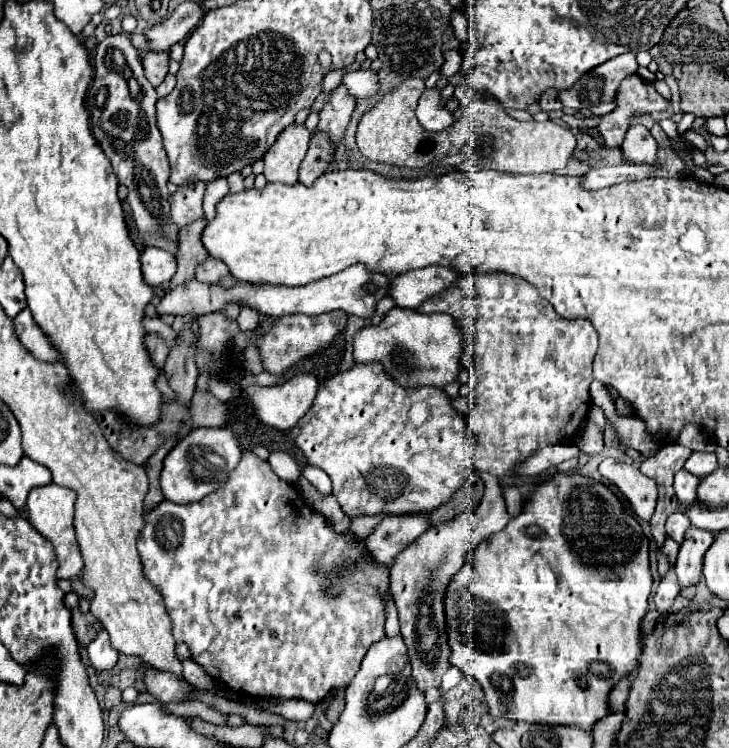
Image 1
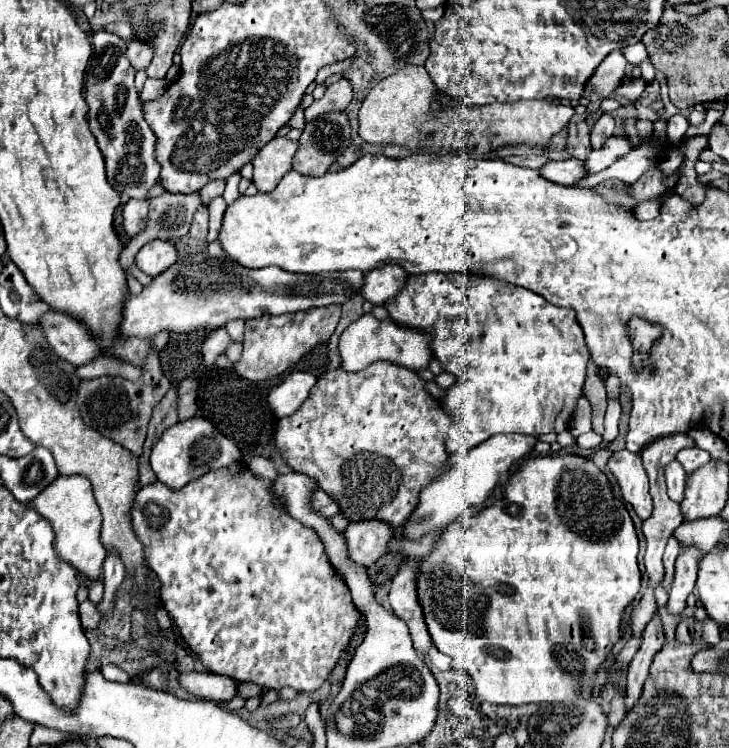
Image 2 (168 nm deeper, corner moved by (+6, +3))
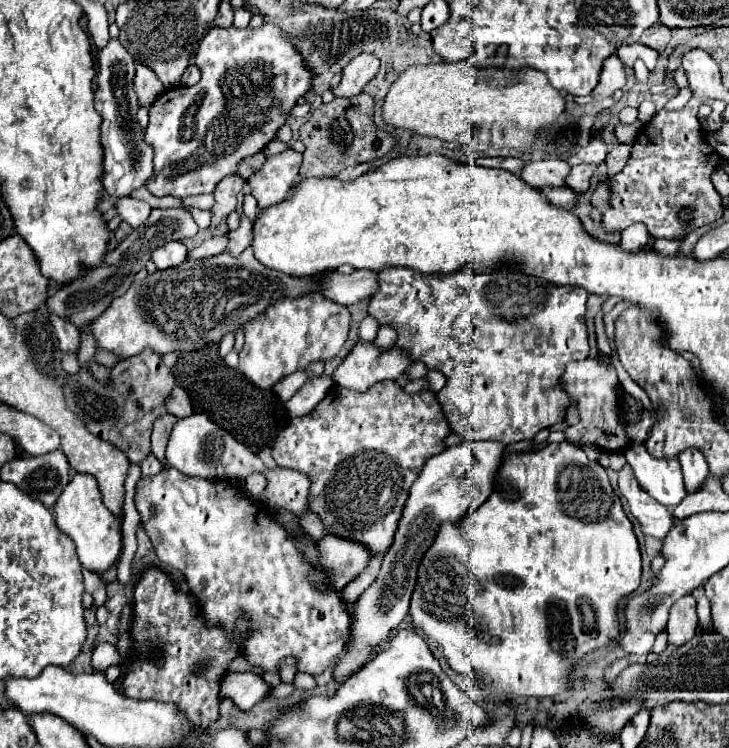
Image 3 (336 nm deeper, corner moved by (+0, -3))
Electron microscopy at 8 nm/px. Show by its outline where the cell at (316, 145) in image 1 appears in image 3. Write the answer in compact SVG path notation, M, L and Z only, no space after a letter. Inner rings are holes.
M361 93L351 99L333 99L327 105L317 107L311 119L301 127L299 141L305 145L301 177L335 177L339 171L363 161L373 161L391 151L395 139L377 129L373 123L373 99Z

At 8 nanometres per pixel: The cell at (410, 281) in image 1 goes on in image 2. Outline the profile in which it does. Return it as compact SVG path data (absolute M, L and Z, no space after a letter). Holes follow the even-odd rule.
M385 263L383 267L365 273L365 285L361 287L361 295L373 305L383 305L403 289L407 275L409 273L399 265Z

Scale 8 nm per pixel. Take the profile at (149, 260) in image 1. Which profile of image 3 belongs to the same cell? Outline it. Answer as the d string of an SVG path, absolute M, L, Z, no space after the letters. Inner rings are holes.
M179 241L167 243L159 249L155 249L155 253L151 253L151 259L157 269L169 269L169 267L181 265L185 261L185 257L187 257L187 247Z

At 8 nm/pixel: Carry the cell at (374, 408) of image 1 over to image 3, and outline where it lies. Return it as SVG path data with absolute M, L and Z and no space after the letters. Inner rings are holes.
M381 381L381 383L375 383L373 387L369 387L367 391L351 391L351 389L345 389L345 387L333 387L327 397L305 417L293 417L291 423L287 425L287 429L283 429L283 433L279 433L279 437L275 439L275 445L273 445L273 459L277 461L279 467L289 467L289 469L297 469L305 475L309 475L311 479L311 495L309 495L309 503L311 503L311 511L317 513L321 517L321 521L327 525L327 529L333 533L333 535L339 535L339 537L345 537L345 539L353 539L353 541L359 541L363 545L367 545L371 549L371 553L383 553L391 547L393 539L395 539L395 533L397 533L397 527L399 527L399 519L401 519L401 513L403 513L403 507L409 499L409 489L411 485L415 483L415 479L419 477L425 461L441 451L447 449L445 445L445 439L447 435L451 433L449 425L447 425L447 419L443 417L443 411L439 409L439 403L435 399L435 393L433 391L421 391L421 393L405 393L403 387L399 387L395 381Z

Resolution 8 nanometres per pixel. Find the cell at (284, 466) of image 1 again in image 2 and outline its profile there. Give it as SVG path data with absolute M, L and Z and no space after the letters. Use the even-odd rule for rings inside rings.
M253 457L247 463L249 471L253 471L257 477L265 477L265 479L275 479L277 477L277 469L275 465L267 459L267 457Z

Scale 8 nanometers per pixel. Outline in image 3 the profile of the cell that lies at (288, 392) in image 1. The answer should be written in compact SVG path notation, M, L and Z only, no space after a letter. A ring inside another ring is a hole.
M319 375L319 377L311 377L287 403L287 411L291 417L297 415L309 415L317 403L327 395L327 391L333 387L333 379L327 375Z

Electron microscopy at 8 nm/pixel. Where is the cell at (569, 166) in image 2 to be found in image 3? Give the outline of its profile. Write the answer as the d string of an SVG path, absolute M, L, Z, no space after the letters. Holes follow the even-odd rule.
M555 159L555 161L535 161L527 163L521 179L527 181L535 189L545 189L545 187L563 187L565 179L571 171L571 165L567 161Z

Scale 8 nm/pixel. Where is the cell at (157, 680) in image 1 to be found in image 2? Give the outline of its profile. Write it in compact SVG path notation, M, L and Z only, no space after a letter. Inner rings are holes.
M179 673L179 683L193 695L215 703L227 703L237 695L237 681L213 673Z

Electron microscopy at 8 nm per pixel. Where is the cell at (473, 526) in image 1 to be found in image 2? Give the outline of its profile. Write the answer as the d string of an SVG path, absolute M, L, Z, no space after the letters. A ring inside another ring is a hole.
M409 559L397 571L397 575L393 577L389 603L391 603L393 611L395 611L395 615L401 617L407 623L417 653L427 655L429 649L433 647L433 643L431 643L431 637L427 633L423 611L421 611L419 601L417 601L415 577L417 577L417 559Z

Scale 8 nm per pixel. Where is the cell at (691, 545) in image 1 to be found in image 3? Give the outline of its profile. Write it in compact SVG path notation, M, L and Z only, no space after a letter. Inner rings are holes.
M691 591L683 595L679 601L675 601L675 605L671 607L669 623L667 623L669 643L683 645L695 635L695 629L697 629L695 603L697 603L697 591Z

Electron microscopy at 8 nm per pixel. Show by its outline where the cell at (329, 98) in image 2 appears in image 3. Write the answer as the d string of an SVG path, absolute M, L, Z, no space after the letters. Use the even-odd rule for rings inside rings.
M359 55L349 61L349 65L343 69L343 77L337 89L333 89L335 97L355 97L363 93L363 87L375 77L379 71L379 59L373 55Z

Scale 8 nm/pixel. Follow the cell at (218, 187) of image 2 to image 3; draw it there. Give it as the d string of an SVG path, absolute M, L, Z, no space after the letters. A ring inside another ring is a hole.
M199 195L199 197L191 197L191 199L183 199L183 203L187 207L197 207L197 209L211 209L215 205L215 197L213 195Z

